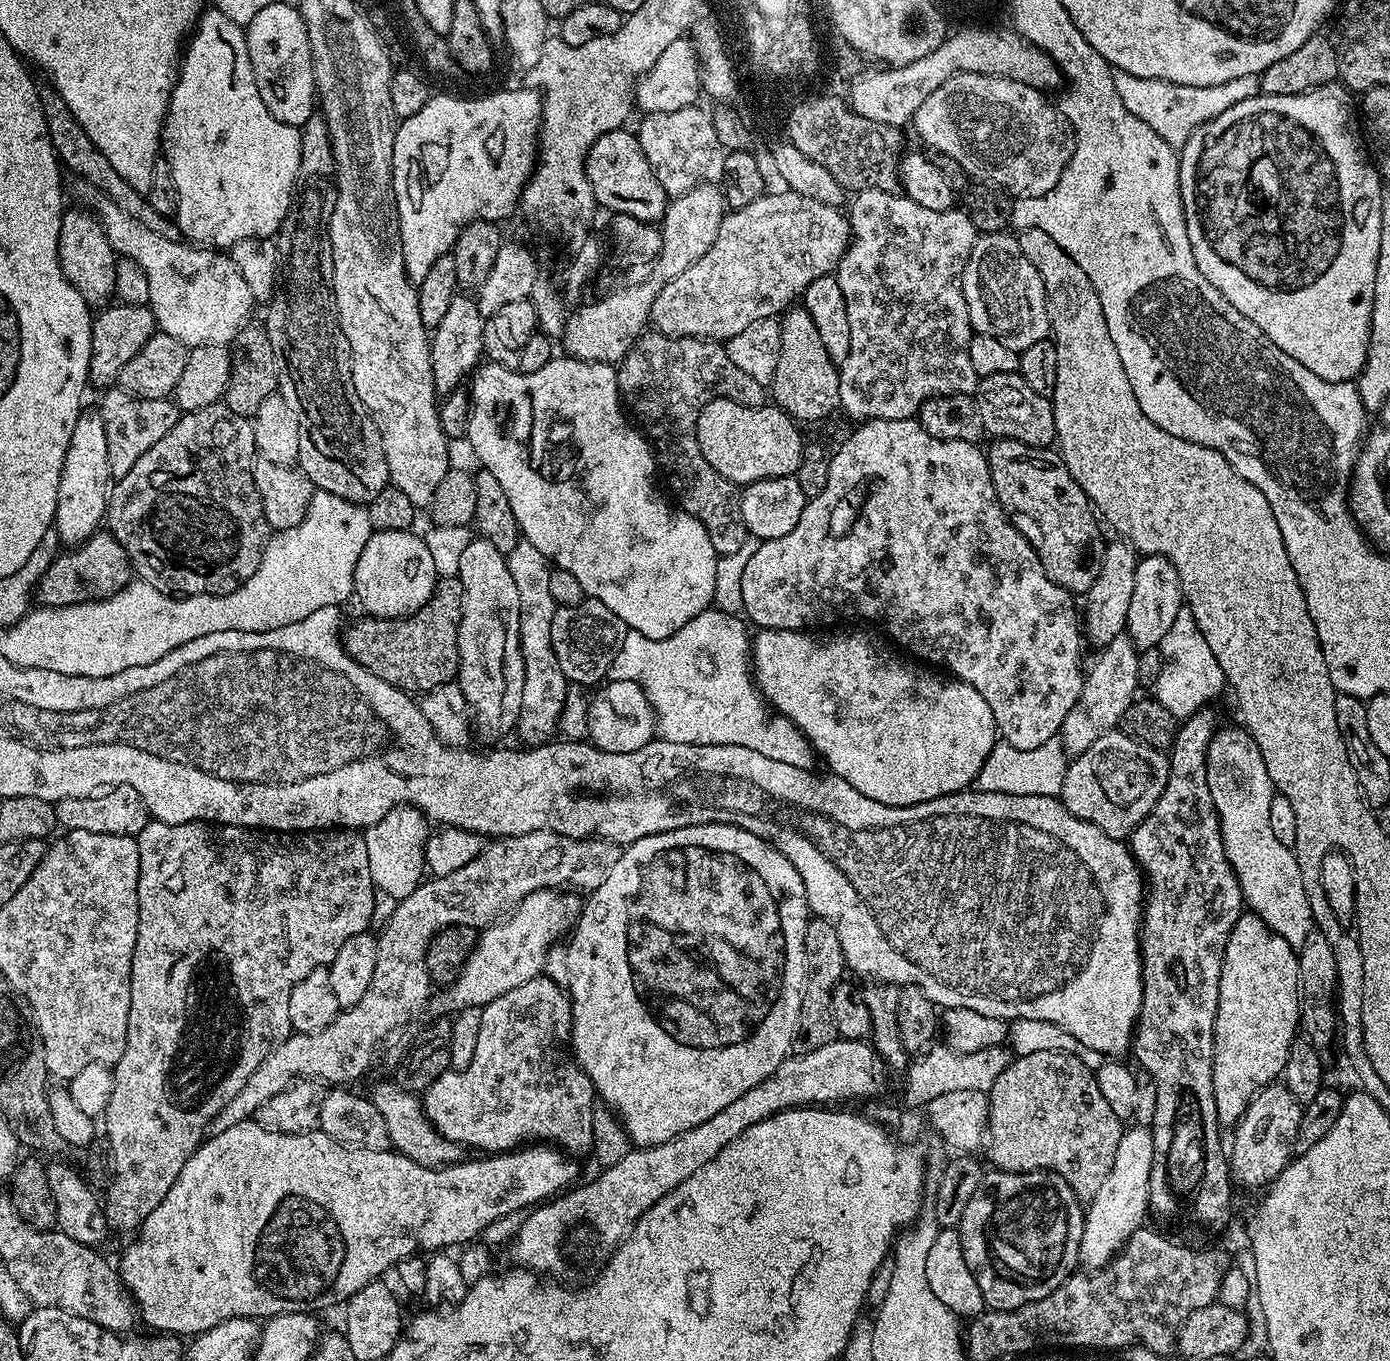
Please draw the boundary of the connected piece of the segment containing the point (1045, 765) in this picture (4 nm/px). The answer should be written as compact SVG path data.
M1059 739L1046 742L1034 750L1018 750L1009 744L997 742L978 774L975 787L982 792L1059 797L1069 763Z

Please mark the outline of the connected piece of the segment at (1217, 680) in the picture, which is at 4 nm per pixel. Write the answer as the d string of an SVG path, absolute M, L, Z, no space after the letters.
M1181 606L1178 610L1178 618L1174 618L1173 624L1170 625L1170 630L1166 630L1166 638L1162 638L1162 642L1158 647L1162 658L1162 670L1158 674L1154 698L1159 704L1166 706L1166 710L1170 710L1170 714L1174 714L1177 722L1189 720L1201 708L1209 707L1213 703L1211 700L1220 691L1225 691L1226 681L1222 674L1222 666L1218 666L1218 658L1214 658L1210 645L1206 643L1206 638L1202 638L1198 626L1194 622L1194 614L1186 606Z

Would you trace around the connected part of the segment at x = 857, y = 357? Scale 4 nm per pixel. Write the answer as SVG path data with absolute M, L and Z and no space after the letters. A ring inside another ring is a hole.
M868 188L865 192L857 192L851 197L852 209L847 209L846 215L848 217L848 224L852 228L852 235L848 242L848 248L844 251L844 256L840 259L840 265L836 267L835 278L838 282L838 286L842 286L842 298L846 298L846 318L850 318L850 354L846 354L846 358L840 365L838 365L840 374L840 405L839 407L844 410L848 416L853 416L856 422L863 422L866 420L911 420L919 413L921 406L924 405L927 400L934 398L935 396L967 396L975 393L978 383L978 377L974 366L970 362L970 342L974 335L974 329L970 322L970 314L966 310L966 298L964 297L964 291L962 290L962 278L964 277L964 267L966 262L970 258L970 250L974 250L976 245L976 237L978 235L977 228L971 218L964 210L959 210L955 207L947 208L946 210L926 210L926 206L918 206L918 202L914 202L911 198L903 194L897 194L896 192L883 192L877 188Z

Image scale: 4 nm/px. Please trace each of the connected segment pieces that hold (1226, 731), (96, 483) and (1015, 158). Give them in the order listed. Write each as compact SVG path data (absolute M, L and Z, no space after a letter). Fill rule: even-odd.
M1221 727L1212 735L1206 754L1206 782L1210 786L1210 798L1218 814L1226 858L1238 878L1247 911L1266 922L1274 934L1286 938L1286 942L1290 942L1293 948L1300 949L1314 930L1314 911L1302 884L1301 871L1298 870L1293 849L1274 838L1274 830L1270 827L1270 802L1274 795L1272 779L1254 738L1243 727Z
M81 411L78 422L74 422L74 430L70 434L70 446L66 446L62 478L58 482L54 532L60 535L64 546L75 546L90 539L105 523L113 480L110 462L106 462L106 426L102 426L99 411Z
M956 72L950 78L946 78L946 82L942 82L942 86L938 86L938 90L934 90L934 94L930 94L930 98L926 98L926 102L922 102L922 106L918 106L910 124L911 127L916 127L916 132L920 135L921 142L925 144L925 146L923 145L925 149L946 154L946 158L954 158L954 162L958 162L958 166L962 166L964 173L973 181L1001 188L1012 198L1038 198L1042 194L1054 190L1054 186L1058 186L1058 182L1062 178L1062 170L1066 170L1076 149L1076 135L1073 134L1072 127L1068 125L1068 119L1061 114L1059 107L1053 101L1051 104L1044 96L1047 95L1041 89L1026 86L1026 82L1014 82L1010 78L998 78L973 72Z

